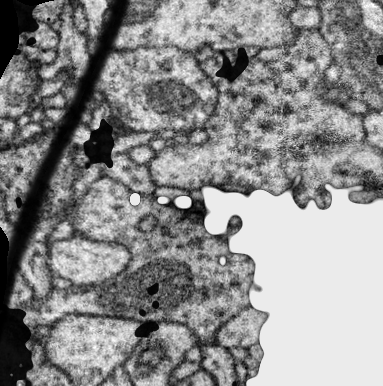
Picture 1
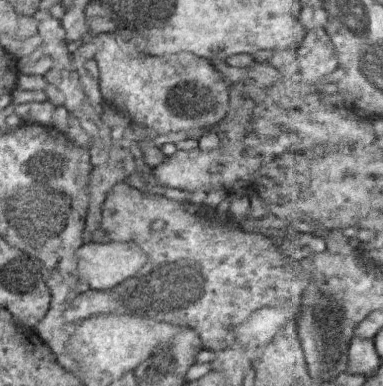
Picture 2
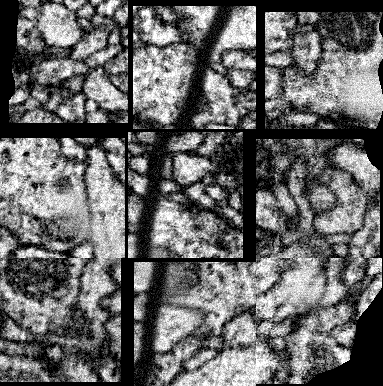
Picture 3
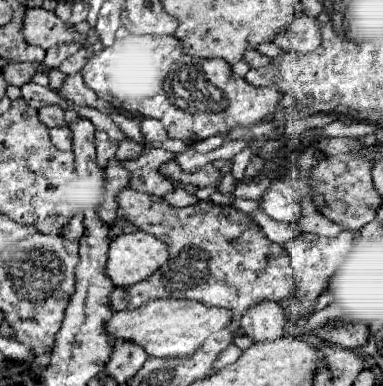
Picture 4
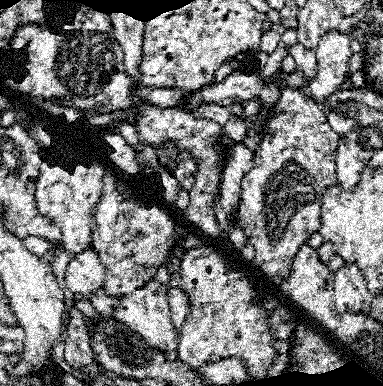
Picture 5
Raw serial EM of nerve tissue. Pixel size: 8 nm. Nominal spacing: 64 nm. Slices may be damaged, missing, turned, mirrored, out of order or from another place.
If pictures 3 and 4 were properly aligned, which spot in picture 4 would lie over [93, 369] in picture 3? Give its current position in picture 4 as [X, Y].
[83, 369]

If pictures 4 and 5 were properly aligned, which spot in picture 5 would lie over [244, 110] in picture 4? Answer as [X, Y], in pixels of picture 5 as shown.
[267, 253]

